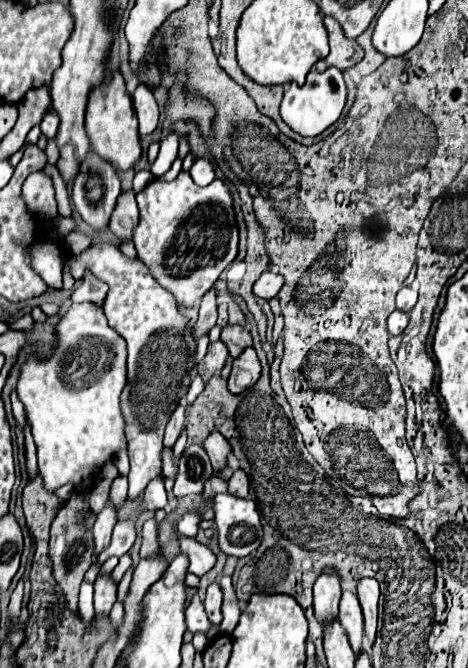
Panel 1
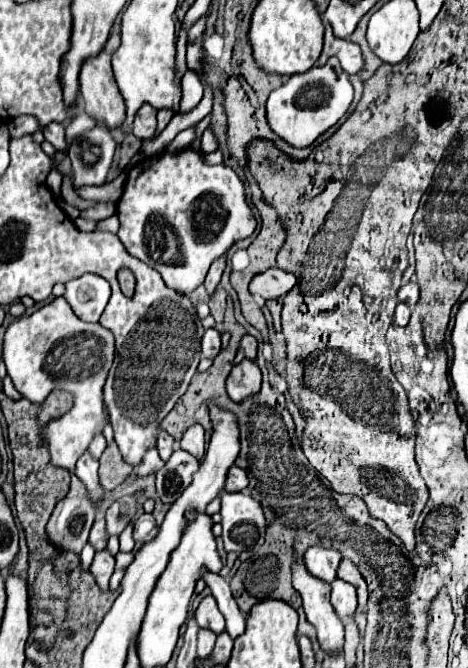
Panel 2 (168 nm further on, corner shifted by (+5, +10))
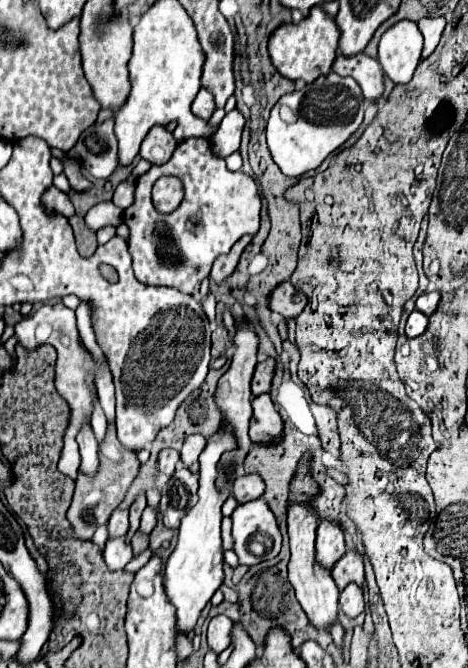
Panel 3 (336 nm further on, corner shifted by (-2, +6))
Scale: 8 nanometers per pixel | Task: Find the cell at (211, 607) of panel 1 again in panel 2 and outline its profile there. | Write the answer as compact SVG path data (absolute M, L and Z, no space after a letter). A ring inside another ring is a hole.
M206 595L198 609L196 609L196 621L200 627L208 627L214 633L222 633L224 631L224 617L216 605L216 599L212 595Z

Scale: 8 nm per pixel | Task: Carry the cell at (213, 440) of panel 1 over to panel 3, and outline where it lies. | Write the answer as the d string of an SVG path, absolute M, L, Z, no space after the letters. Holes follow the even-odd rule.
M189 435L185 437L185 443L183 443L183 449L181 449L181 461L185 463L185 467L193 473L199 471L199 455L201 451L205 449L205 439L201 435Z

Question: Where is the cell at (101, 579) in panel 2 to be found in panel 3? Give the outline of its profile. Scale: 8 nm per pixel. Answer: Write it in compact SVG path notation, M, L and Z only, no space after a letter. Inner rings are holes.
M109 537L107 545L103 549L103 555L105 555L105 563L111 571L123 569L133 559L131 545L127 543L125 537Z

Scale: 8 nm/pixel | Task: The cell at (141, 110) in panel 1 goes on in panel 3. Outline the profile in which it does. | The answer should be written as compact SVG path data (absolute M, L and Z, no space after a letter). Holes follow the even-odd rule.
M155 125L151 129L151 133L145 137L139 155L141 155L141 159L149 161L151 165L163 165L171 159L175 147L177 147L175 137L165 127Z

